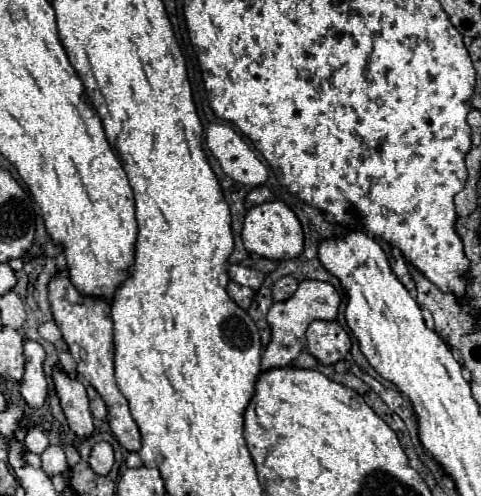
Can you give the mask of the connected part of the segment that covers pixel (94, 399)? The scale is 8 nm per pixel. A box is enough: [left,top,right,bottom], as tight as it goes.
[85,383,107,419]

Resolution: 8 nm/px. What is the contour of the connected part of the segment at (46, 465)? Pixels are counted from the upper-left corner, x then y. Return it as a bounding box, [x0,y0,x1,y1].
[41,445,67,477]

